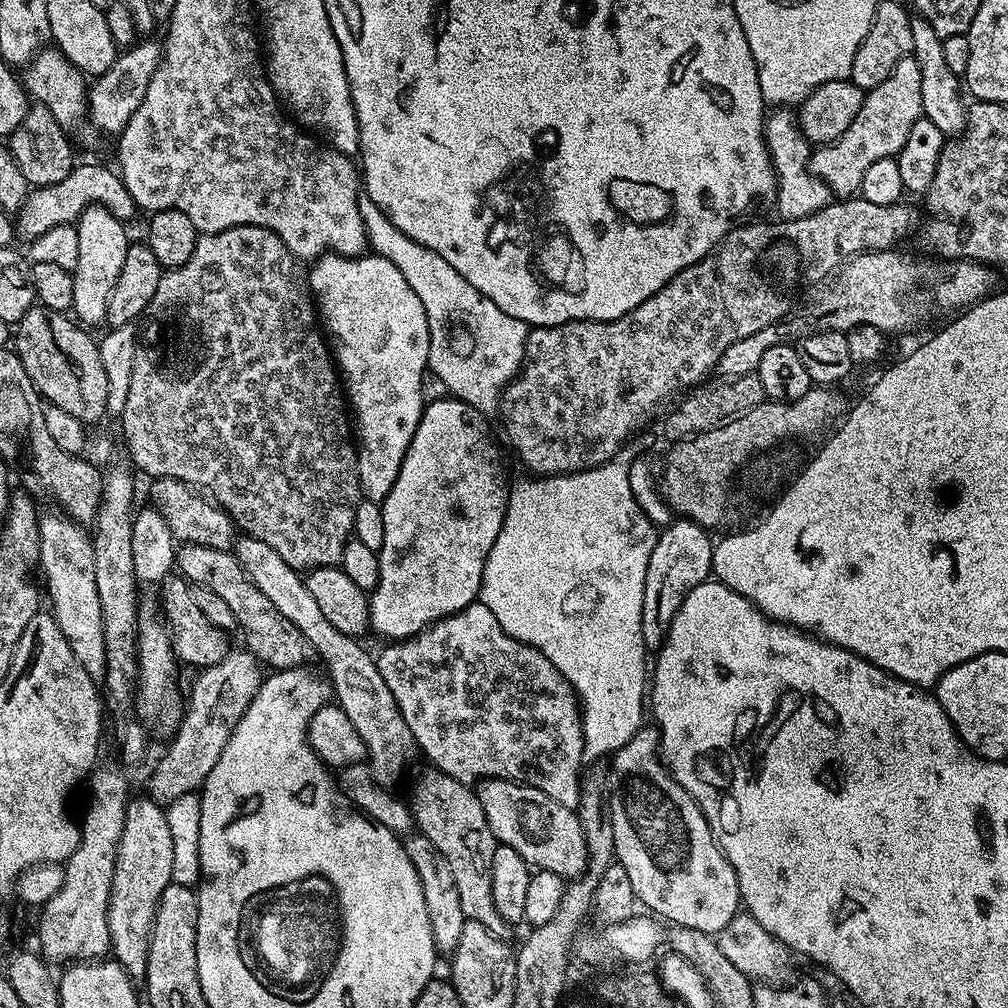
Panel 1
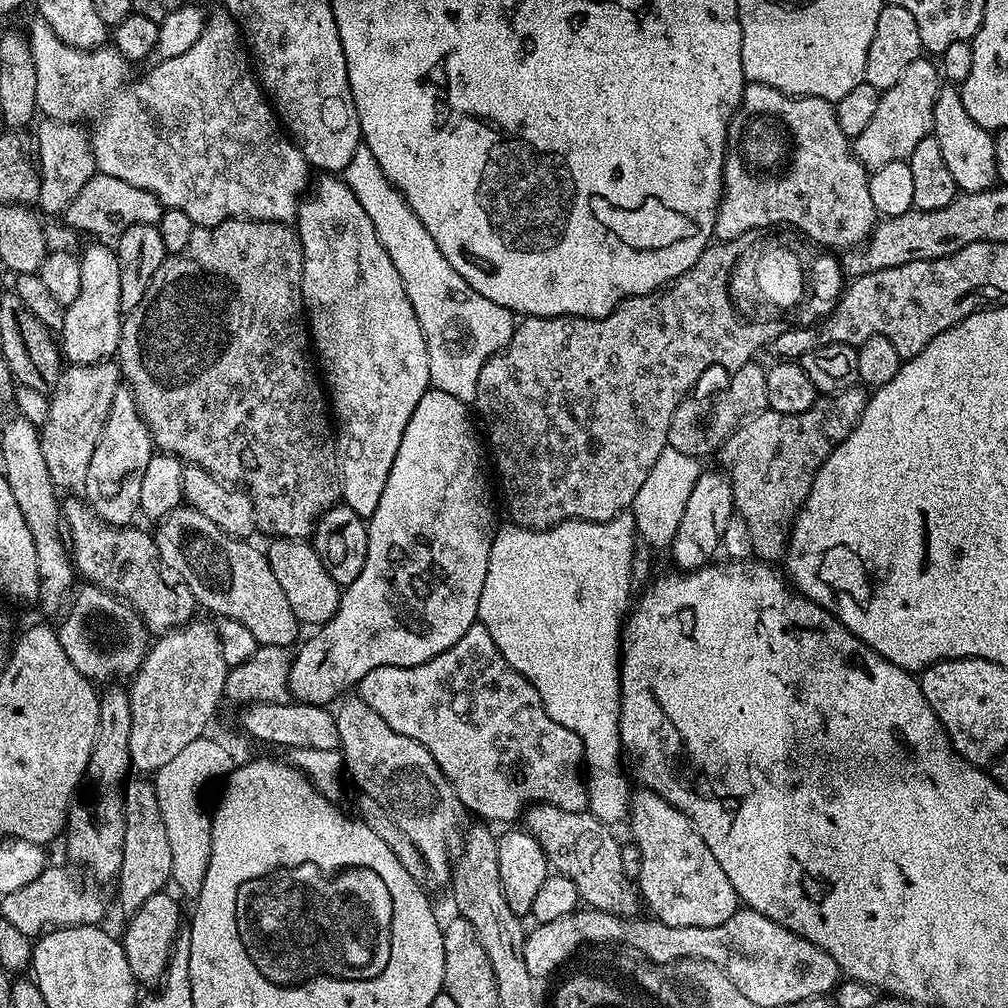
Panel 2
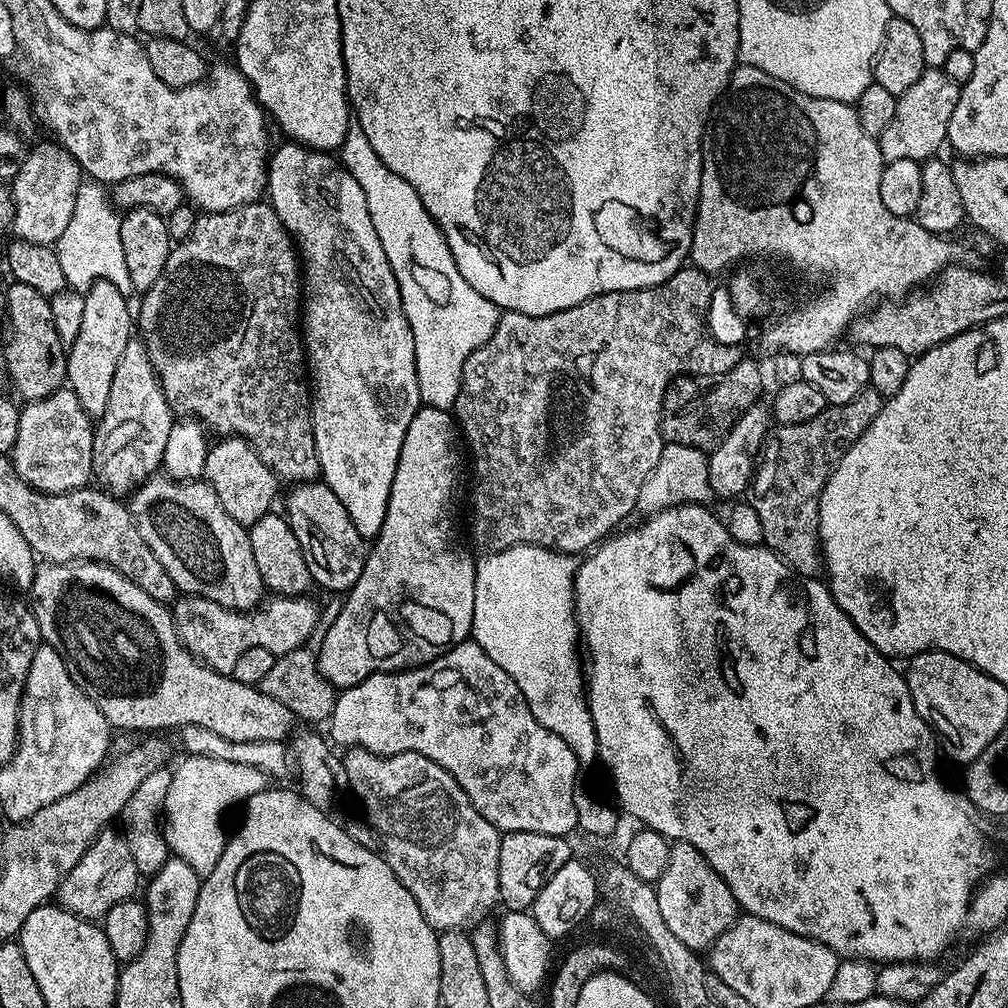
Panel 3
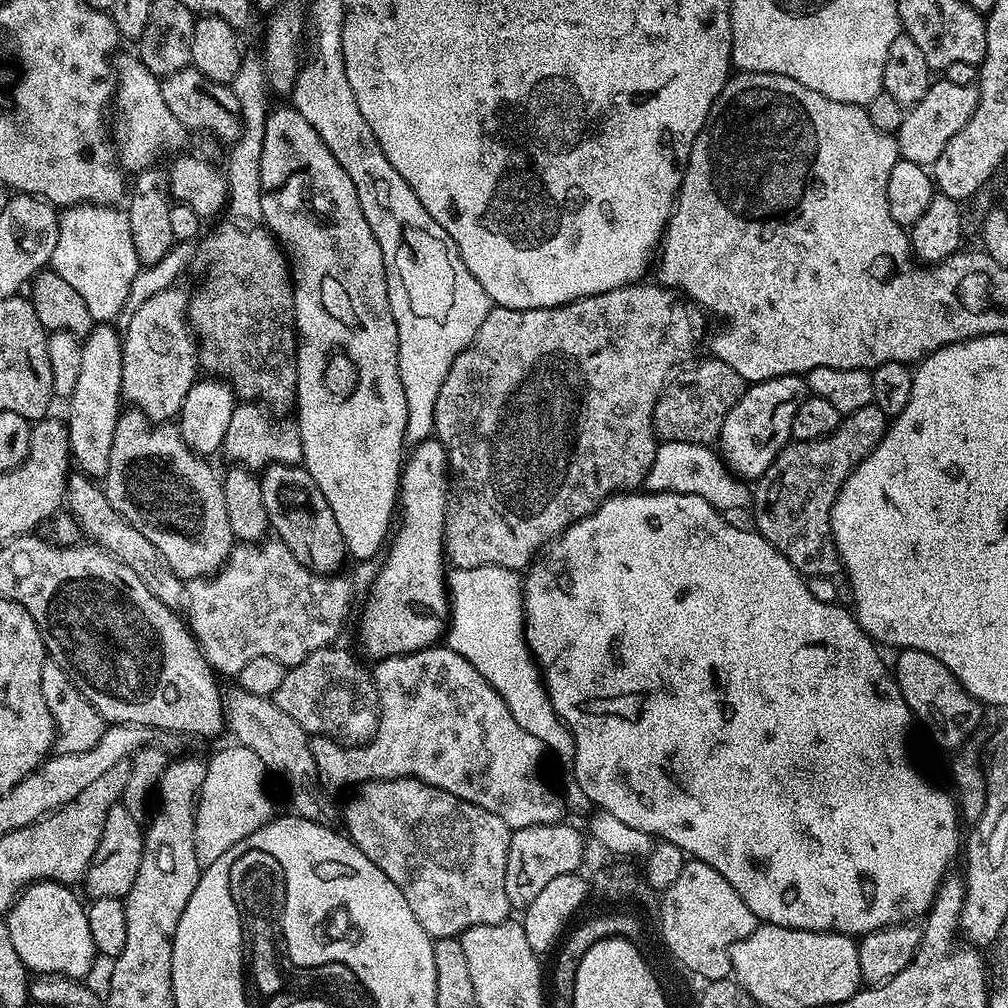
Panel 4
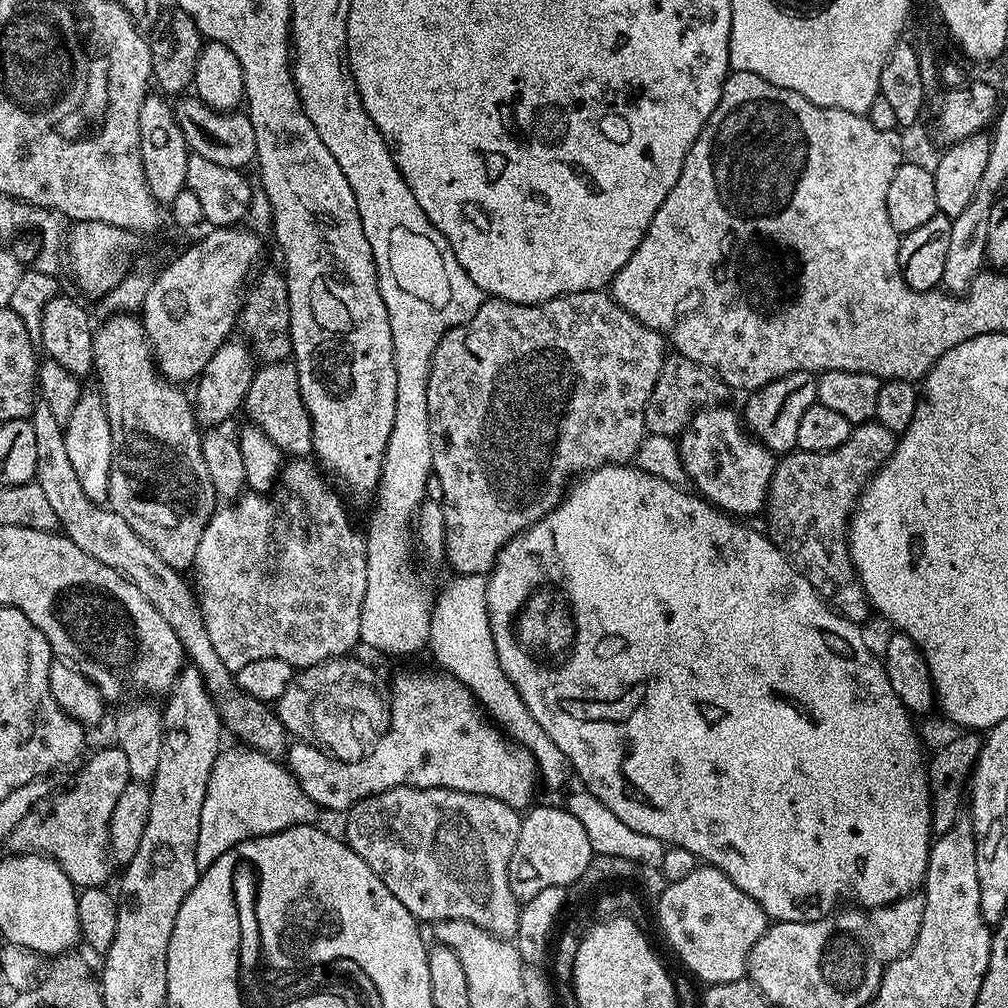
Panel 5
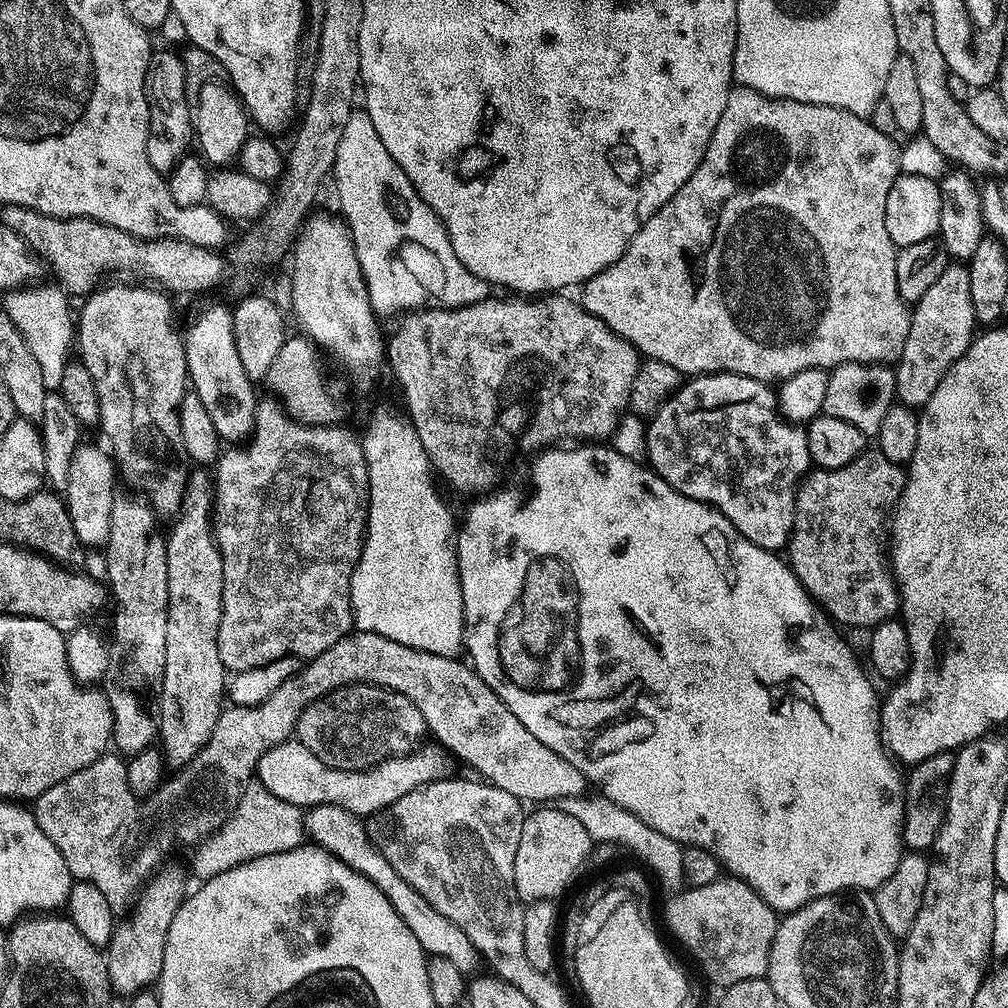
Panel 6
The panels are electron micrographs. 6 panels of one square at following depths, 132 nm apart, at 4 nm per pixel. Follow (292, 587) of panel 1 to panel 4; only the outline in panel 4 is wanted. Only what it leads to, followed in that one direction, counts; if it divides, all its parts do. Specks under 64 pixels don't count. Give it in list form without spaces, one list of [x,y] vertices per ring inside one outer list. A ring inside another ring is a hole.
[[[403,776],[400,780],[367,780],[352,794],[344,808],[348,839],[356,843],[358,850],[362,850],[362,854],[366,854],[366,858],[370,858],[370,862],[374,862],[374,866],[378,866],[398,890],[402,890],[402,898],[410,902],[414,918],[422,922],[422,930],[426,930],[429,936],[459,937],[470,926],[502,924],[509,919],[506,858],[513,829],[502,822],[498,814],[490,814],[490,810],[430,786],[415,776]]]

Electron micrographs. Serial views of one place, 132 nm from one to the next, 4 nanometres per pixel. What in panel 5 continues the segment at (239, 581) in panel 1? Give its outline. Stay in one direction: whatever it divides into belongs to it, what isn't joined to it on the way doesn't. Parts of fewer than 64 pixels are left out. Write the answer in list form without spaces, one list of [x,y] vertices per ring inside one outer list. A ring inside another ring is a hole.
[[[112,314],[107,319],[94,332],[92,366],[95,375],[100,375],[98,391],[104,398],[112,435],[108,504],[113,512],[130,522],[130,530],[141,536],[162,562],[177,570],[191,569],[196,562],[198,542],[202,542],[202,534],[218,507],[214,482],[210,482],[206,458],[202,458],[202,432],[193,405],[173,381],[160,375],[143,323],[132,314]]]

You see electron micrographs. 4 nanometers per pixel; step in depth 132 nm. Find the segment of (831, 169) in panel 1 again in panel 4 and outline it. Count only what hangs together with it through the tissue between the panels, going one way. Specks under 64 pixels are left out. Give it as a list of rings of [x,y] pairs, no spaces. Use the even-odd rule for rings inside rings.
[[[937,79],[929,86],[926,98],[905,111],[902,126],[894,133],[896,144],[900,148],[900,159],[925,166],[933,164],[938,154],[946,150],[946,142],[950,142],[950,138],[954,138],[954,134],[958,134],[958,130],[962,130],[962,126],[970,122],[974,106],[978,106],[976,84],[957,86],[949,80]]]

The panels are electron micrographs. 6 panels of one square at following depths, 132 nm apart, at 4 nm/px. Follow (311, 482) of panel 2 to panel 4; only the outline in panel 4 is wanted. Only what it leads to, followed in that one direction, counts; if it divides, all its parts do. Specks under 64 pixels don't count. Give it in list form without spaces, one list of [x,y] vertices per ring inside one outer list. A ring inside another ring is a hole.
[[[227,222],[220,224],[208,237],[205,235],[199,241],[198,252],[204,255],[204,260],[208,263],[208,277],[200,284],[200,289],[191,293],[188,301],[188,315],[186,317],[192,335],[196,338],[198,345],[198,364],[205,373],[216,378],[226,377],[227,383],[232,385],[233,393],[244,402],[263,402],[273,409],[284,408],[293,403],[296,399],[296,311],[294,310],[294,298],[292,297],[292,273],[290,271],[290,261],[284,255],[284,249],[280,247],[275,236],[264,226],[245,226],[240,222]]]

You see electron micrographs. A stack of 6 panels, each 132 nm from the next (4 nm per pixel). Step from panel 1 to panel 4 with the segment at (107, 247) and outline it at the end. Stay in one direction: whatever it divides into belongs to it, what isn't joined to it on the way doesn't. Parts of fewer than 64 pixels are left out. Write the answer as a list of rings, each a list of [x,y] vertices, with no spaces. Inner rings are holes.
[[[100,322],[82,340],[82,367],[68,404],[68,447],[71,459],[89,478],[103,478],[110,466],[110,446],[122,411],[122,336],[111,323]]]

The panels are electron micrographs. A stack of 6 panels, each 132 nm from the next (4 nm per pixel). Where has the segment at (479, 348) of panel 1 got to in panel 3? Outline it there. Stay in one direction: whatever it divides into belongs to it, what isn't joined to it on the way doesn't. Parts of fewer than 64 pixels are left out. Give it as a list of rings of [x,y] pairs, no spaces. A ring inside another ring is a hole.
[[[349,123],[346,138],[338,149],[338,159],[354,182],[362,186],[362,194],[366,194],[370,222],[374,222],[378,242],[382,242],[382,250],[386,250],[386,258],[400,287],[406,322],[410,322],[410,334],[414,334],[421,405],[451,409],[458,398],[466,358],[470,358],[470,354],[494,334],[501,309],[490,302],[490,298],[482,298],[482,294],[462,278],[454,254],[450,254],[442,230],[426,206],[422,206],[418,190],[414,190],[406,178],[398,178],[398,174],[374,154],[374,146],[370,146],[359,124]]]

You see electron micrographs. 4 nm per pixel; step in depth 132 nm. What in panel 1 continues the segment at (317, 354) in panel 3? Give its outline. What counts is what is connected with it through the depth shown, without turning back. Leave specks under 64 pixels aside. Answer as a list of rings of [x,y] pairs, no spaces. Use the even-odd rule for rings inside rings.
[[[325,254],[311,268],[307,273],[308,286],[312,290],[319,323],[334,345],[334,363],[342,377],[342,388],[354,417],[360,490],[365,501],[383,502],[398,478],[398,470],[424,412],[423,378],[429,371],[430,354],[430,326],[426,322],[426,310],[422,310],[422,301],[414,290],[410,290],[410,282],[402,278],[398,266],[381,256]]]

